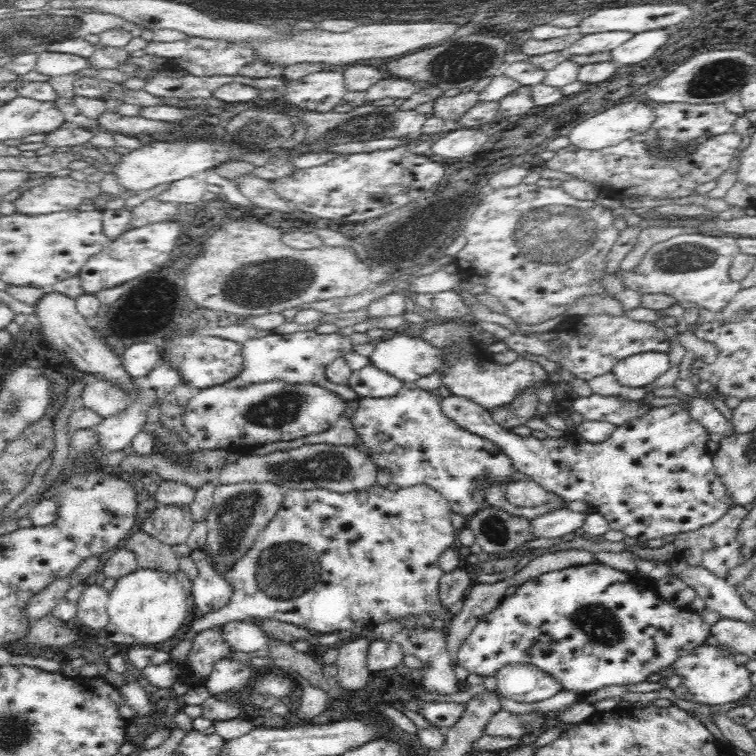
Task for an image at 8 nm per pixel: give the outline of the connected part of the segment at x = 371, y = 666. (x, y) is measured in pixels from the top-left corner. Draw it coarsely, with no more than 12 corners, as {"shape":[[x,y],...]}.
{"shape":[[370,638],[370,674],[403,664],[402,645]]}

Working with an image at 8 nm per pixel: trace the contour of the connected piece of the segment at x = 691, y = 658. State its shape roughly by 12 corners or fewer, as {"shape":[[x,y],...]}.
{"shape":[[718,646],[682,655],[658,674],[684,677],[675,698],[739,701],[752,674]]}

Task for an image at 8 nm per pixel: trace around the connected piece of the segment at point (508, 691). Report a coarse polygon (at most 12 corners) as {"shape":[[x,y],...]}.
{"shape":[[528,664],[503,667],[496,693],[516,702],[546,700],[563,689]]}

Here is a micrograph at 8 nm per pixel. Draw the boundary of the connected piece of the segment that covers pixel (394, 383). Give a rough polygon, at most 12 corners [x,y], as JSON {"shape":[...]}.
{"shape":[[371,362],[352,372],[348,386],[362,399],[390,398],[402,380]]}

